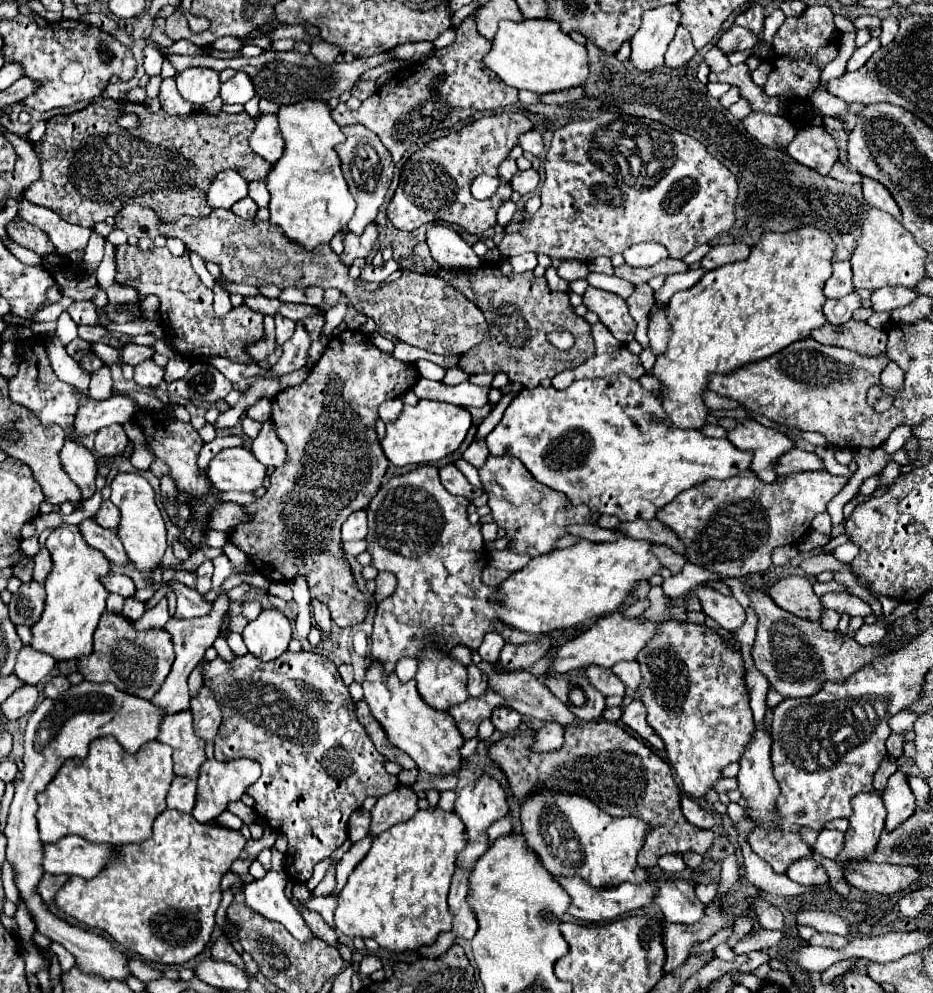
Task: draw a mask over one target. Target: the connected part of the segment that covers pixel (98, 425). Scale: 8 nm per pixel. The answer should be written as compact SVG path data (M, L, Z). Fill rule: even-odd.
M76 390L80 394L80 406L78 406L78 412L76 412L76 418L74 418L74 438L80 440L88 434L94 434L110 424L126 424L132 420L132 416L136 414L138 410L138 404L132 400L132 398L126 398L126 396L110 396L106 400L94 400L90 398L88 392L82 392L82 390Z

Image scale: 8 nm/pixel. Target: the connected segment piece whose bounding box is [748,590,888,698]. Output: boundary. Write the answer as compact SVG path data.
M750 590L750 608L758 616L756 640L752 646L752 658L756 668L768 678L770 686L784 698L810 696L824 682L842 682L856 670L888 654L886 646L860 646L856 640L842 636L840 632L826 632L818 622L796 618L772 602L766 592Z

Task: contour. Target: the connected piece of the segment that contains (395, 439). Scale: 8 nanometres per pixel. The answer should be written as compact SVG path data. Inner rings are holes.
M420 400L416 406L404 406L400 416L392 424L386 424L386 436L380 440L380 446L394 466L430 464L456 452L470 426L472 418L466 408L438 400Z

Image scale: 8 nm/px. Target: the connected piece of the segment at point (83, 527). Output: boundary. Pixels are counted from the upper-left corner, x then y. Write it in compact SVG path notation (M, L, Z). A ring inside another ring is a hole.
M92 518L80 522L78 524L78 530L80 530L82 538L88 542L88 546L92 546L92 548L100 550L102 554L106 554L106 558L110 562L116 562L116 564L122 564L122 566L128 566L130 564L130 558L126 556L124 546L118 540L118 536L112 534L110 530L98 526Z

